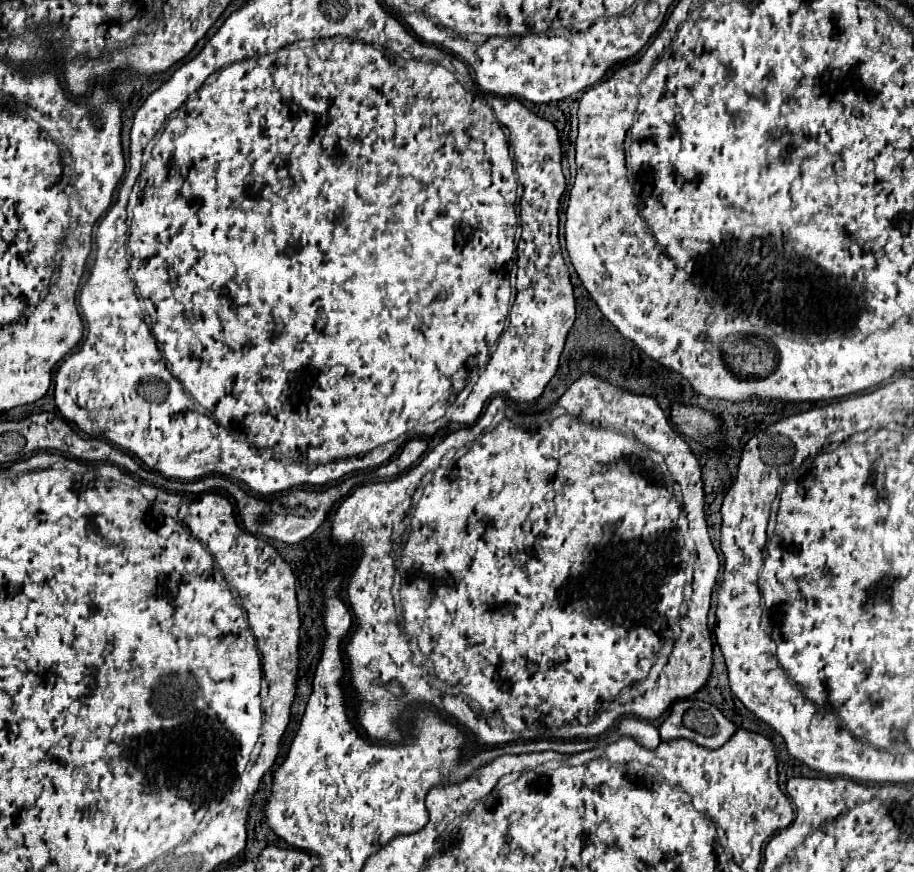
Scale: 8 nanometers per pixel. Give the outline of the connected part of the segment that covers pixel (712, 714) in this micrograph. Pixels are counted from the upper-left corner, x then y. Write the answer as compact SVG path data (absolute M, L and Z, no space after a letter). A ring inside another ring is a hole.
M678 700L658 726L662 740L686 738L706 748L720 748L736 732L736 726L714 706L702 700Z

